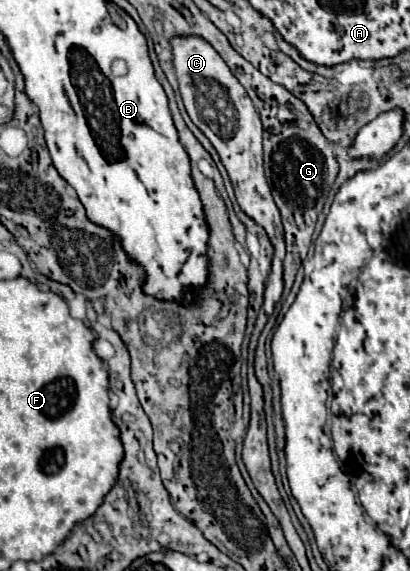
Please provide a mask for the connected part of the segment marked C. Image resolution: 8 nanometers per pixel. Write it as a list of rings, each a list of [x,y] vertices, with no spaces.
[[[174,36],[170,40],[172,52],[174,52],[174,70],[180,84],[180,94],[186,106],[186,112],[190,114],[192,122],[206,134],[206,138],[212,142],[212,146],[218,150],[222,164],[228,170],[228,176],[232,180],[236,200],[240,208],[256,222],[260,224],[274,244],[274,260],[272,270],[266,282],[264,290],[264,302],[266,302],[266,314],[270,306],[274,306],[282,296],[284,280],[282,280],[282,262],[286,254],[284,246],[284,230],[280,222],[280,212],[272,200],[270,186],[264,178],[263,166],[263,125],[260,116],[246,94],[244,86],[234,78],[226,62],[220,58],[220,54],[212,48],[210,42],[206,42],[200,36]]]

